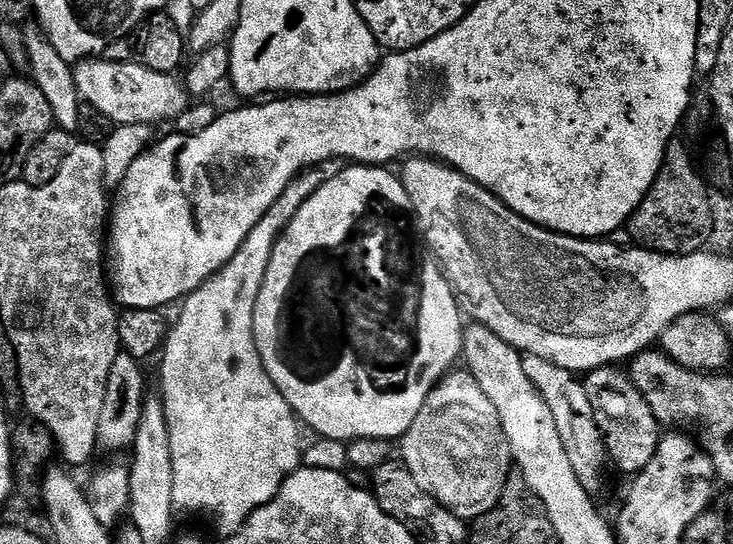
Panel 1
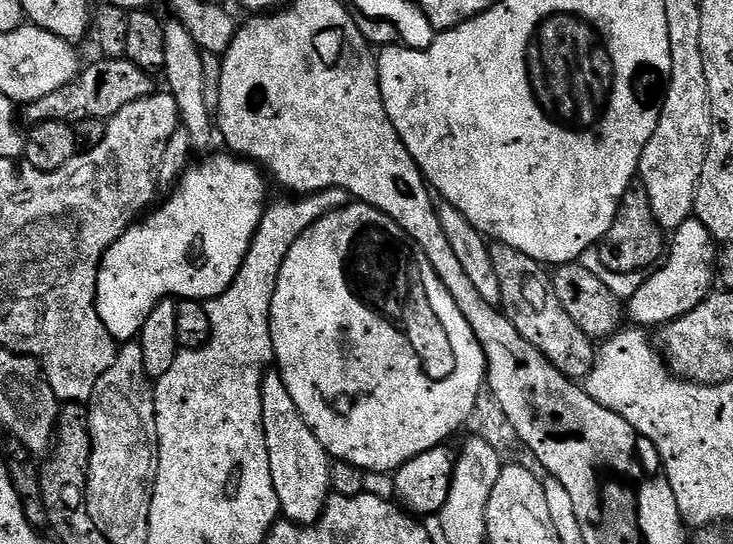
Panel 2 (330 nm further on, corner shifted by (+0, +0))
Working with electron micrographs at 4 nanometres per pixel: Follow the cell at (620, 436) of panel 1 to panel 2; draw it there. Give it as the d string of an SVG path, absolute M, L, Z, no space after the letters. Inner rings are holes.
M498 243L491 245L490 258L500 283L499 307L510 318L514 330L518 330L518 334L522 334L530 346L539 350L569 380L583 381L594 366L598 348L592 337L578 326L578 322L574 322L574 318L562 310L562 302L558 302L558 294L545 265L522 254L522 250L514 250L514 246Z

